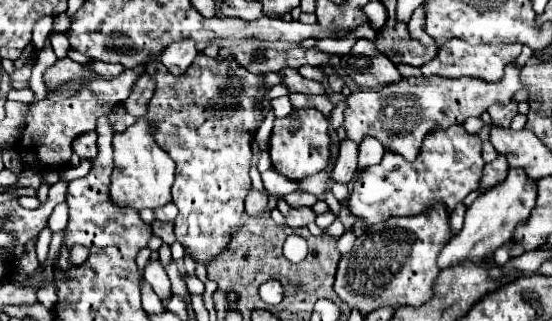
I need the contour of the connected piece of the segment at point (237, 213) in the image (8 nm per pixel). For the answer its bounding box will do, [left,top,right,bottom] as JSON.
[142,53,266,265]

